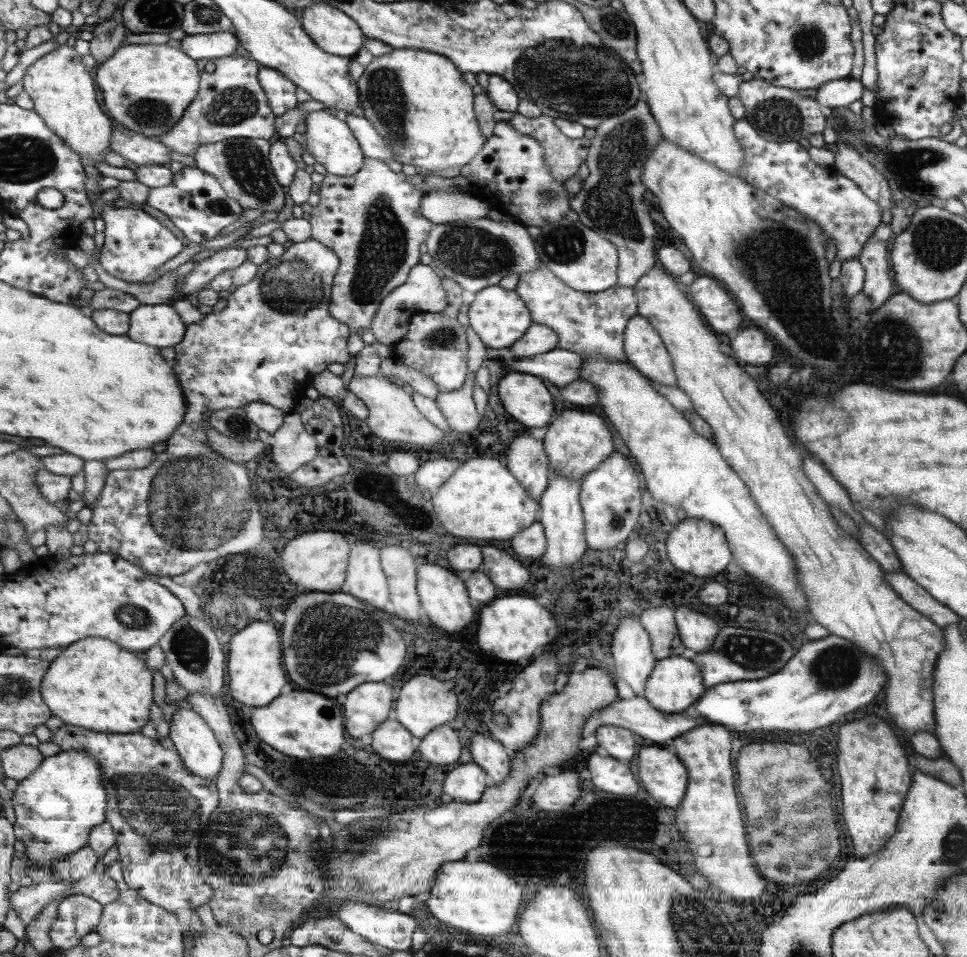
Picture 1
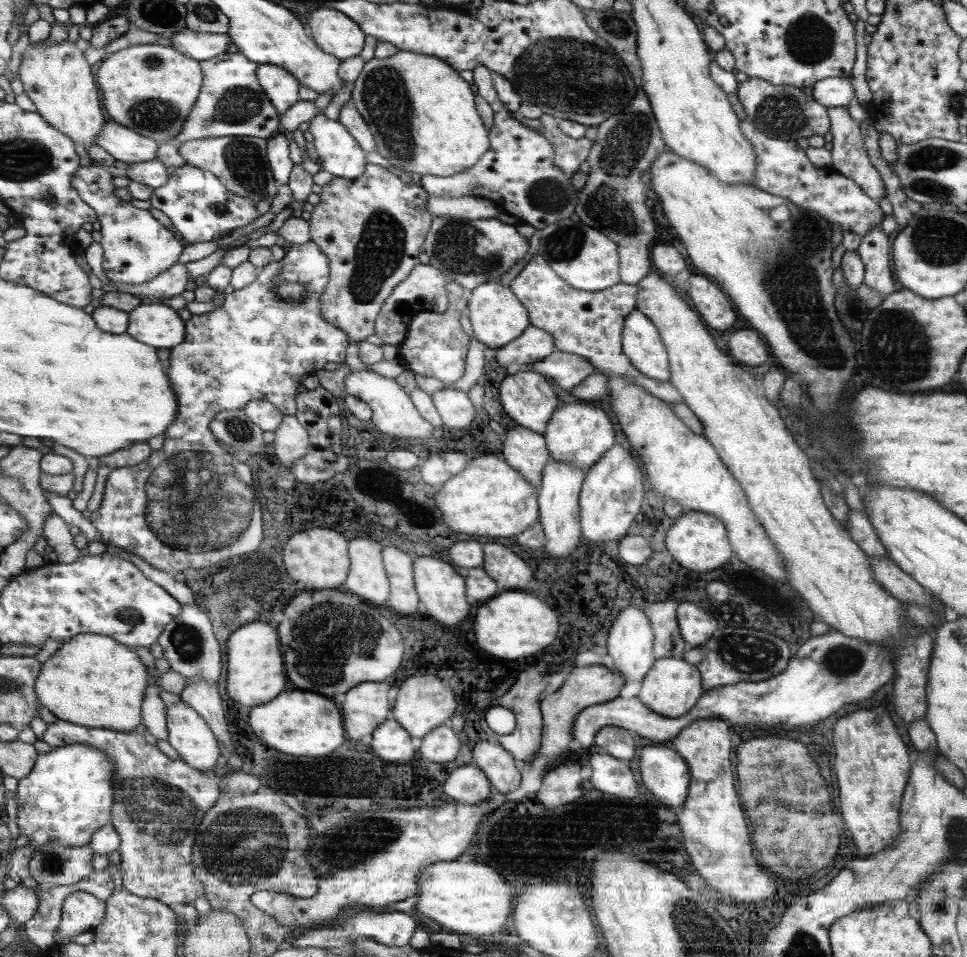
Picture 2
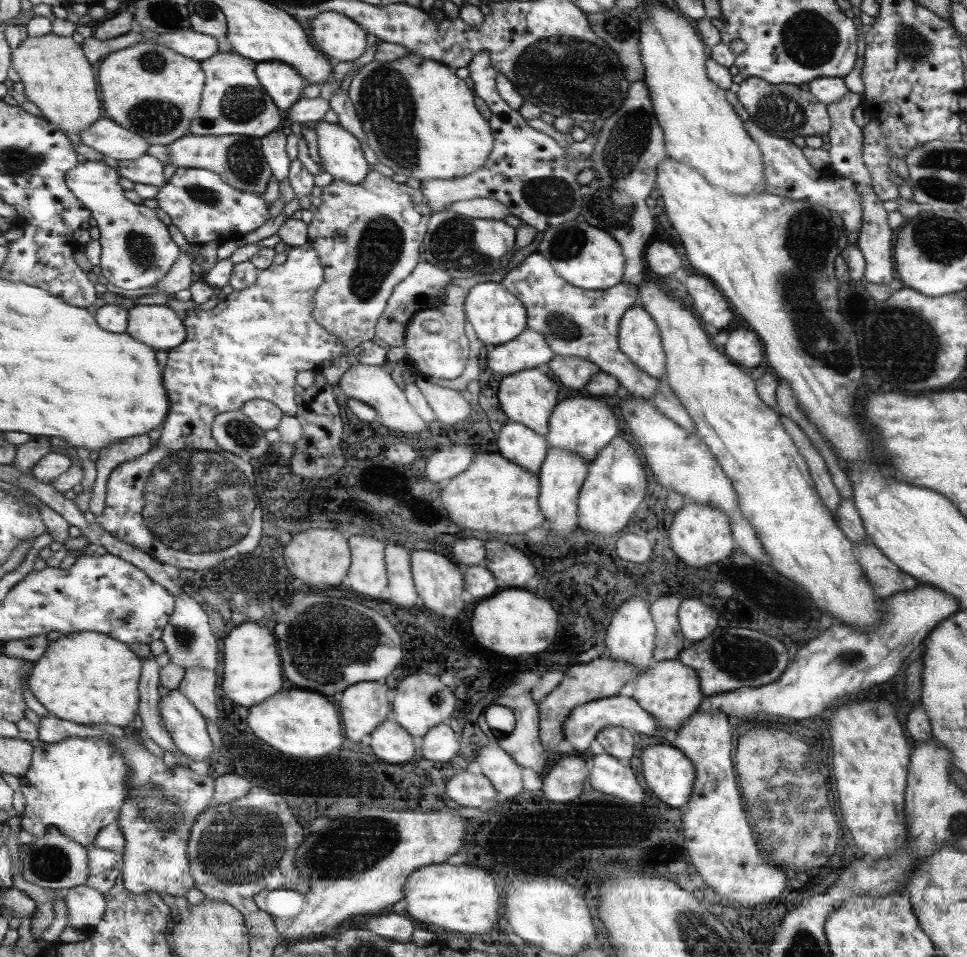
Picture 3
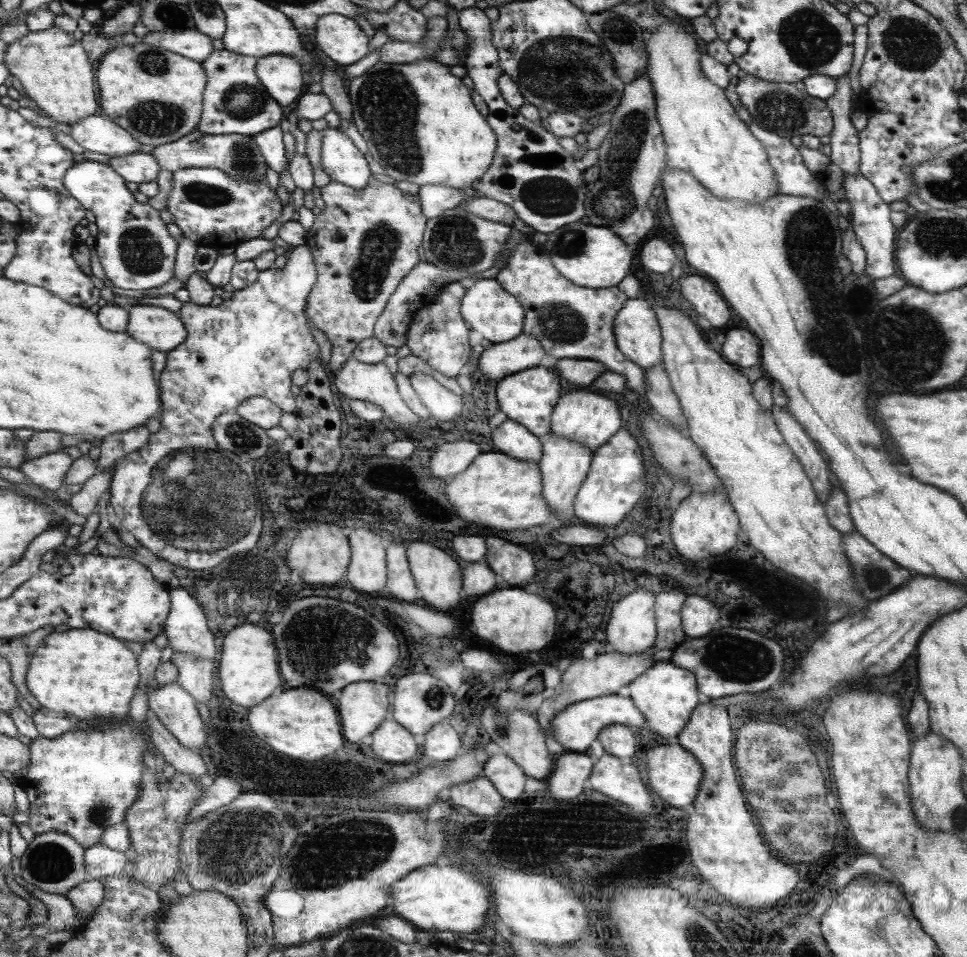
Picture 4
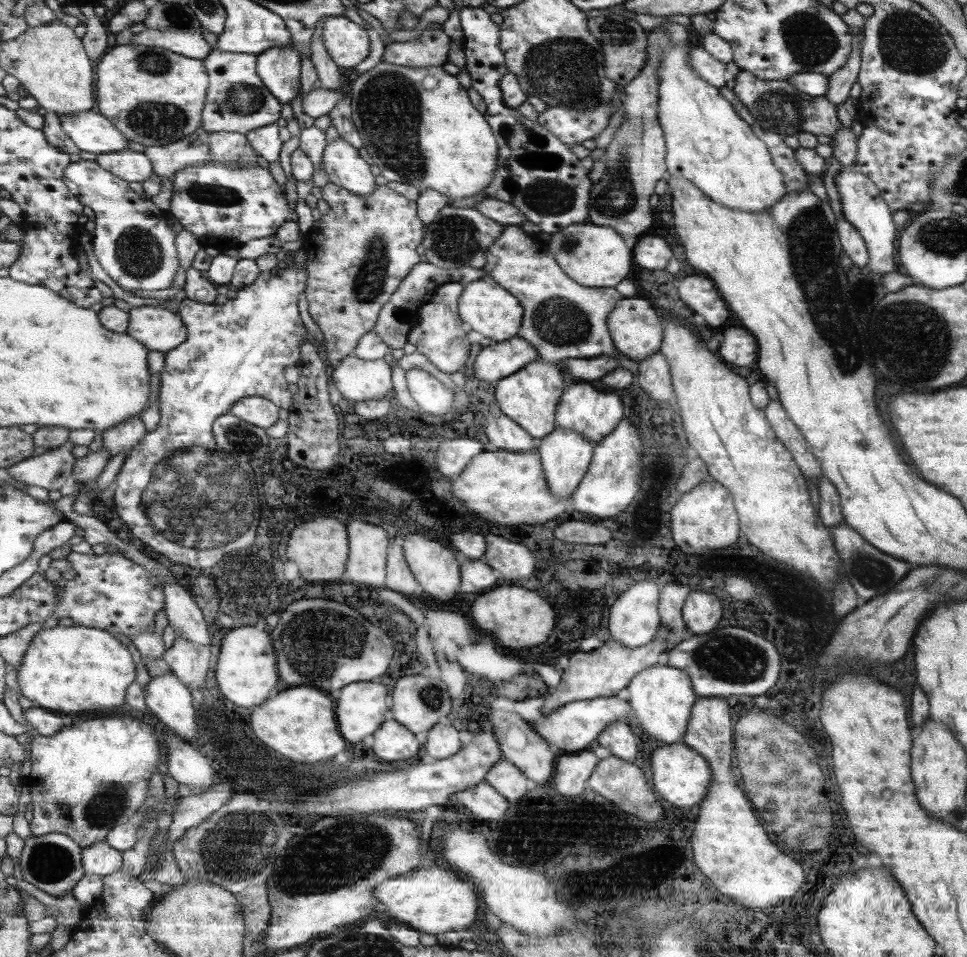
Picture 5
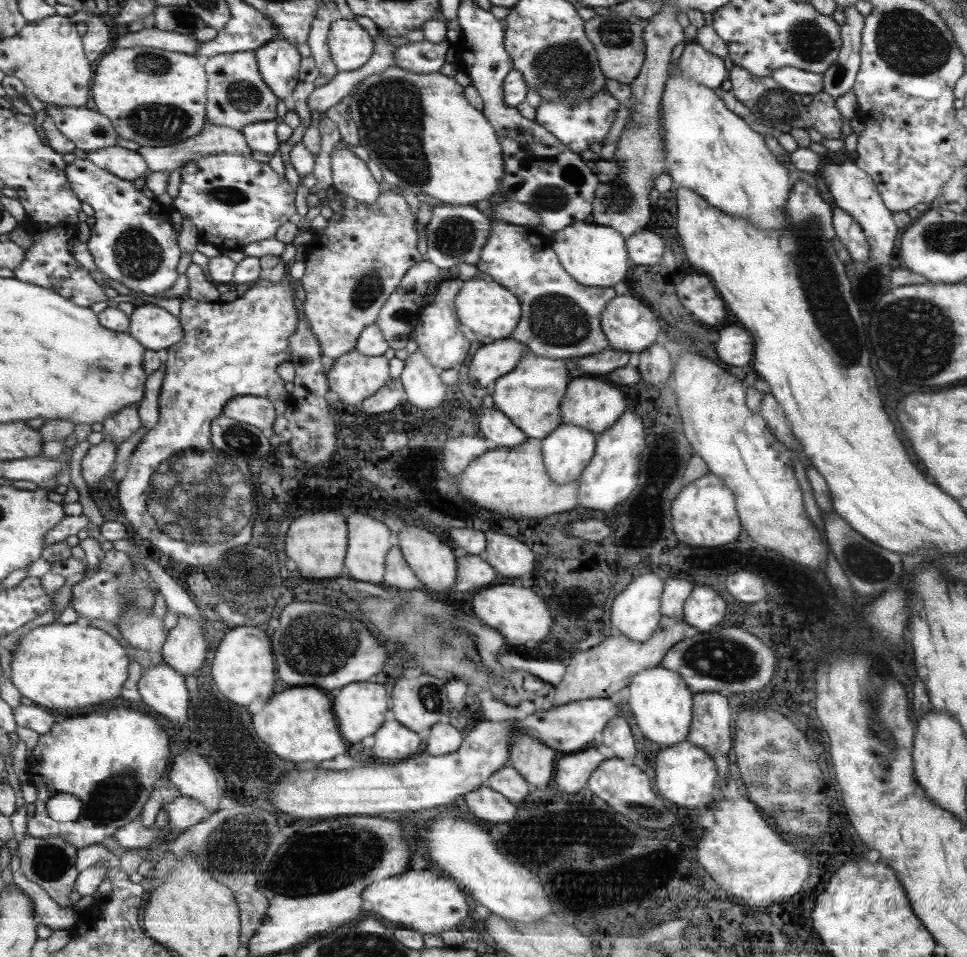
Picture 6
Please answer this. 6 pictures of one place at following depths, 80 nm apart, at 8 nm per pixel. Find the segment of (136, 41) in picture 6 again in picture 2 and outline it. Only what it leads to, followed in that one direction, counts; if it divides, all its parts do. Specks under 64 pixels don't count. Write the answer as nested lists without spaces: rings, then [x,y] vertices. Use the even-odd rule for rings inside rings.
[[[188,29],[171,38],[172,47],[201,63],[225,53],[229,43],[233,43],[229,34],[193,32]]]

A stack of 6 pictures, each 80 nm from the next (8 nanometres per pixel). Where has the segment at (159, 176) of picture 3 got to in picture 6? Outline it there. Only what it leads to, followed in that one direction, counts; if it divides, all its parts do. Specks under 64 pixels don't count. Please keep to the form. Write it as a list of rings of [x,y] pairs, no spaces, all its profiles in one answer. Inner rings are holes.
[[[111,146],[103,150],[87,152],[87,159],[99,168],[107,169],[123,180],[135,180],[147,172],[148,164],[145,157],[135,150]]]

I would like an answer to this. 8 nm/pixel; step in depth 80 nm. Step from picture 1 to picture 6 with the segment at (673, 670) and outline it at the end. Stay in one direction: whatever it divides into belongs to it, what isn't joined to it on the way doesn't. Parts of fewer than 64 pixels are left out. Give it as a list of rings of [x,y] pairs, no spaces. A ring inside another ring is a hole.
[[[661,666],[639,671],[627,685],[629,710],[635,722],[649,742],[663,746],[682,743],[690,730],[693,718],[693,693],[677,672]]]

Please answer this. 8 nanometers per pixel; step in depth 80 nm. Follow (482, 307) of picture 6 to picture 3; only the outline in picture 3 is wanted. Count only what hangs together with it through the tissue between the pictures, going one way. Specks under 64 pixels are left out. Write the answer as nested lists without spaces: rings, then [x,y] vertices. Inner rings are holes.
[[[481,282],[468,290],[465,302],[467,322],[471,324],[477,340],[497,346],[509,343],[525,331],[526,309],[513,293],[497,282]]]

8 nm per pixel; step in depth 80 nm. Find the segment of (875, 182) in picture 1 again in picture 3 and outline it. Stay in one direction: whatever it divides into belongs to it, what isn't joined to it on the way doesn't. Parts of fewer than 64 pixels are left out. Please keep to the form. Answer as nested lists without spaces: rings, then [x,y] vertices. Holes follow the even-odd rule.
[[[847,91],[839,100],[826,105],[826,111],[830,117],[830,131],[829,137],[829,150],[828,155],[830,158],[828,169],[839,173],[841,177],[851,180],[854,183],[861,183],[870,186],[870,174],[867,172],[862,159],[862,129],[853,123],[851,112],[855,106],[859,106],[863,102],[861,96]]]

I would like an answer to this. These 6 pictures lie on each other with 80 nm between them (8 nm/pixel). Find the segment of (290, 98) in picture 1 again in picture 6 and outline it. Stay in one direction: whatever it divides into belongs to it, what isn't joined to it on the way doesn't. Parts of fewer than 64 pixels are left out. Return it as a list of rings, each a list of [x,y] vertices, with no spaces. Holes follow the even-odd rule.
[[[278,38],[256,51],[263,80],[284,100],[298,85],[301,75],[302,54],[291,42]]]

